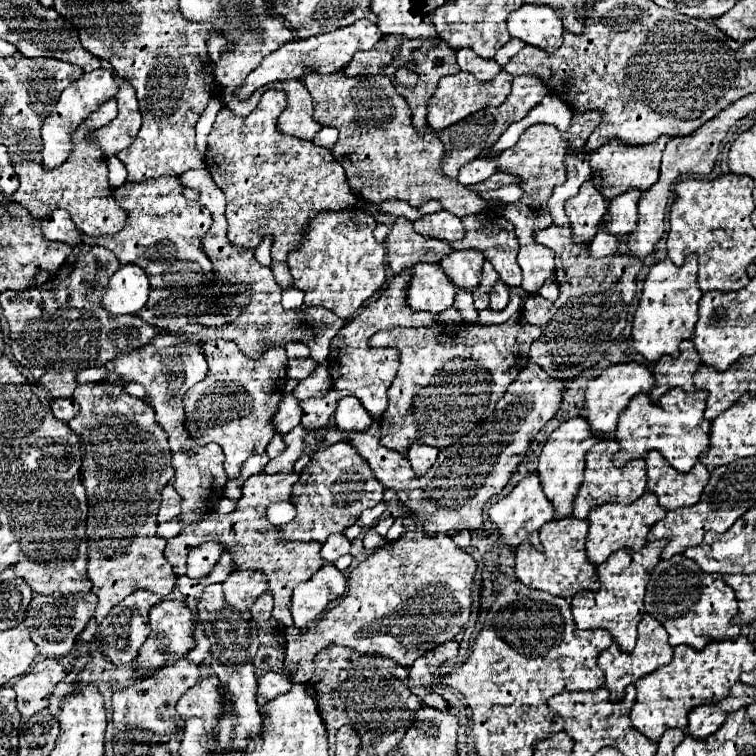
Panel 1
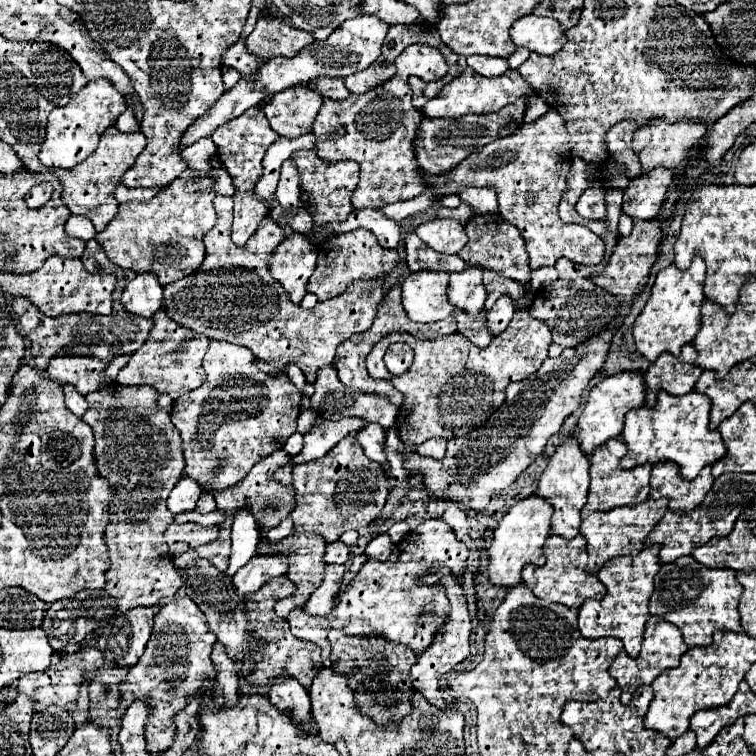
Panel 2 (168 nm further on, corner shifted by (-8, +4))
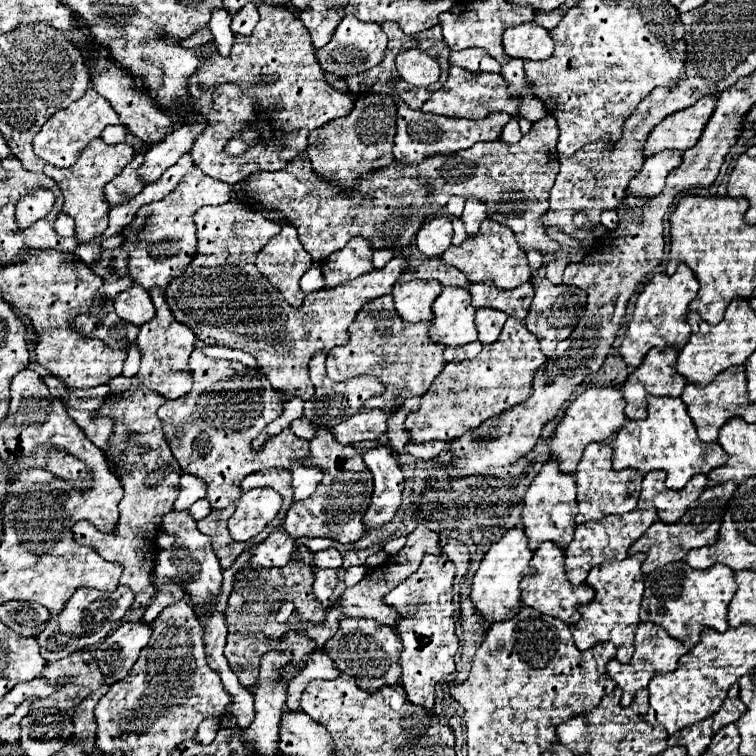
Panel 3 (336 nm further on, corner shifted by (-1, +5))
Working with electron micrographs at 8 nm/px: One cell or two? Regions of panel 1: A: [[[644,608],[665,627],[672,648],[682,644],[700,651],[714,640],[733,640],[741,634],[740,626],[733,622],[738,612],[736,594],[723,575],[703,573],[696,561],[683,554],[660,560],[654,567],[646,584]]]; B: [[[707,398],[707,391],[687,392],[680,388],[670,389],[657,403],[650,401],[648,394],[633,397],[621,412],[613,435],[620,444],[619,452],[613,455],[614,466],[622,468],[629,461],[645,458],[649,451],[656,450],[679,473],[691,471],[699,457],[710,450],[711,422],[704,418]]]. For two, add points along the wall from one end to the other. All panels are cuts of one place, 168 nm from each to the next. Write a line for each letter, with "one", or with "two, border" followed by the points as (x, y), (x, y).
A: one
B: one

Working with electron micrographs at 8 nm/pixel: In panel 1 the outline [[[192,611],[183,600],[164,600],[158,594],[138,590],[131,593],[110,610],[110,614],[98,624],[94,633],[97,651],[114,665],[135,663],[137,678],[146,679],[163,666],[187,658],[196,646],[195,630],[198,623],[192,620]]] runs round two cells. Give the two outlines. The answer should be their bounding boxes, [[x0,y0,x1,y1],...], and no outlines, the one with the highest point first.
[[94,590,164,666],[135,600,198,679]]

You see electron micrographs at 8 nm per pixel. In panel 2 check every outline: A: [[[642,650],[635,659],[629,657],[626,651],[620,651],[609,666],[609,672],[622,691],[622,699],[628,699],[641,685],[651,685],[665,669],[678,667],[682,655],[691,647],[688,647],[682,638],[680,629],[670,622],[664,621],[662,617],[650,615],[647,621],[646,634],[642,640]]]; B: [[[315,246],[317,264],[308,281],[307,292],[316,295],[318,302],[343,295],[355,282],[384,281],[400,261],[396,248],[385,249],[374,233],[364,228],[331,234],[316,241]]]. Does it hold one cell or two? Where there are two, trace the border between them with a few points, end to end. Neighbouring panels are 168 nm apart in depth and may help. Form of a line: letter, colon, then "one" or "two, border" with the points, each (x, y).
A: one
B: one

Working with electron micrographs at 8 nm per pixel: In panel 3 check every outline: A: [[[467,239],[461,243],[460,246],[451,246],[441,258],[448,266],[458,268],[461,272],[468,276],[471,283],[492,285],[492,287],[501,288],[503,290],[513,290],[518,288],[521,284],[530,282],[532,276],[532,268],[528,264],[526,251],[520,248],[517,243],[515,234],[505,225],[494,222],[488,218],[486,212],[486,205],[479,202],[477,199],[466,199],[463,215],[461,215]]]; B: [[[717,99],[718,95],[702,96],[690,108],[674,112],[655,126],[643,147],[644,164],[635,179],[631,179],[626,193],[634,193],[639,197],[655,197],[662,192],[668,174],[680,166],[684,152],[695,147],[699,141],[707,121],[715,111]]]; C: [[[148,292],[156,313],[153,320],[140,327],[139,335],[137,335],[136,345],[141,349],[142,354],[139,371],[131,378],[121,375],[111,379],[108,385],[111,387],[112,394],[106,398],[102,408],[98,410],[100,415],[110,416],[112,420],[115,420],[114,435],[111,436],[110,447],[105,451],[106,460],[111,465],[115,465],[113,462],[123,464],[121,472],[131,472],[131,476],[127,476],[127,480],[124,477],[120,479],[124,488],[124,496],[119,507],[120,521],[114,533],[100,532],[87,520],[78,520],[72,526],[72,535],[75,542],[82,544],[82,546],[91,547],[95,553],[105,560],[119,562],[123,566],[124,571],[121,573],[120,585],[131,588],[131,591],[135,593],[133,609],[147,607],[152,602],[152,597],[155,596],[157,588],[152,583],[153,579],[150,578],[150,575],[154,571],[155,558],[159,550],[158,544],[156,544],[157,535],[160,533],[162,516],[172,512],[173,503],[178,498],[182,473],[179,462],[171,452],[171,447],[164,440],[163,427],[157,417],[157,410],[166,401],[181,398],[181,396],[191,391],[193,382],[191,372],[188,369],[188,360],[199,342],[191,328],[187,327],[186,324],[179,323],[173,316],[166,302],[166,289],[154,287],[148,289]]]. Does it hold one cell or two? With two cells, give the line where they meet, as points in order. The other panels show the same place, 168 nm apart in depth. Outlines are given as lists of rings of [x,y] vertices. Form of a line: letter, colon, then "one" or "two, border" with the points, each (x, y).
A: two, border (487, 216), (479, 225), (478, 232), (467, 239)
B: two, border (683, 152), (680, 150), (664, 150), (645, 157)
C: two, border (112, 393), (126, 389), (145, 388), (160, 393), (166, 400)

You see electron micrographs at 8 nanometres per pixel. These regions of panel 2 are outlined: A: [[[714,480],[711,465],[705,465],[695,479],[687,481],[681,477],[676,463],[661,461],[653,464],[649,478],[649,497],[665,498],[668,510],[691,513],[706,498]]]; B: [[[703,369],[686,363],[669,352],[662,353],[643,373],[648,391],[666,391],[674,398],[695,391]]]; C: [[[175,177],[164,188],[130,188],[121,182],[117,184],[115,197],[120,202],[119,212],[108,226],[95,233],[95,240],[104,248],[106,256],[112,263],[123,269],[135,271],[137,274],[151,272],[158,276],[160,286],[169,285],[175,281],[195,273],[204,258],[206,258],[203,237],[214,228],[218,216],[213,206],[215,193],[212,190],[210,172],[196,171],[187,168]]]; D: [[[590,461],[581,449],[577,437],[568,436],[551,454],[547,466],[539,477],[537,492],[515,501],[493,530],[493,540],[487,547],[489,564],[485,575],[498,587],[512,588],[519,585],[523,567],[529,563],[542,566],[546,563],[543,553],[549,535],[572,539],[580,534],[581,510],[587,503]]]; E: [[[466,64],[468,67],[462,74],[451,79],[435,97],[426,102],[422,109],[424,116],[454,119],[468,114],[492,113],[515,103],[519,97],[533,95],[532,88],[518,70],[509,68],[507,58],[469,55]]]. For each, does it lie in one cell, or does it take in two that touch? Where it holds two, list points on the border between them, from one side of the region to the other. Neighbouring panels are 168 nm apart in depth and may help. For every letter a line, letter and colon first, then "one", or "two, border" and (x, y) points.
A: one
B: one
C: two, border (160, 189), (152, 197), (125, 200), (120, 203)
D: two, border (536, 494), (543, 496), (553, 507), (550, 519), (551, 533)
E: two, border (468, 67), (473, 68), (484, 76), (497, 76), (509, 69)

